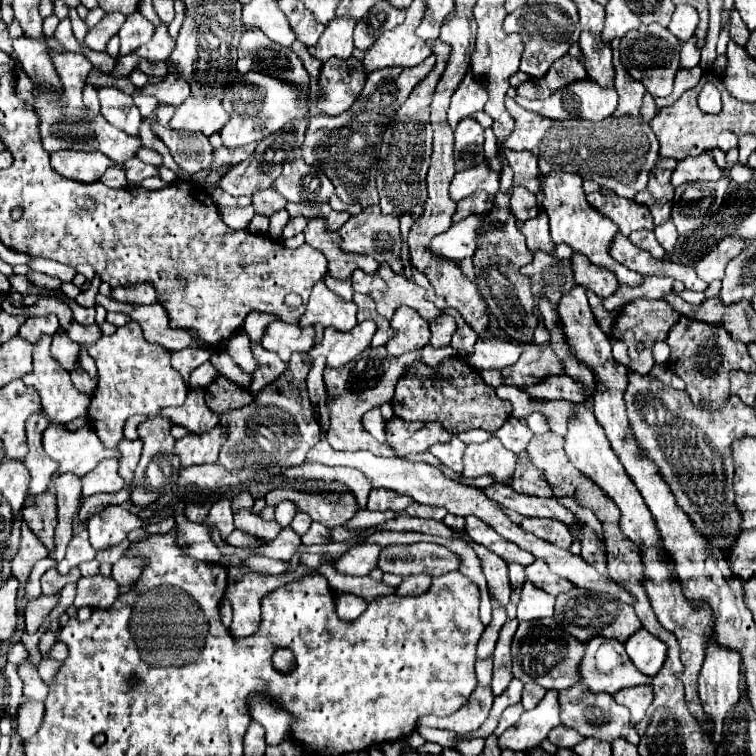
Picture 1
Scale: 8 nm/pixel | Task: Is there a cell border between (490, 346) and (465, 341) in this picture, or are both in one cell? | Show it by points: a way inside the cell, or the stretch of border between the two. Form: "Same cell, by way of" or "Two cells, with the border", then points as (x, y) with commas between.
Two cells, with the border (465, 356), (469, 356), (474, 353), (475, 343), (480, 338)

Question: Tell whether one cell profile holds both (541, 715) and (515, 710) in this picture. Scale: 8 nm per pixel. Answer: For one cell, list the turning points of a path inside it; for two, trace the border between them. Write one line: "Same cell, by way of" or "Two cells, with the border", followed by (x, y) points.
Two cells, with the border (498, 736), (501, 736), (507, 729), (509, 729), (509, 727), (516, 725), (517, 721), (521, 718), (521, 715), (524, 713), (524, 710)

